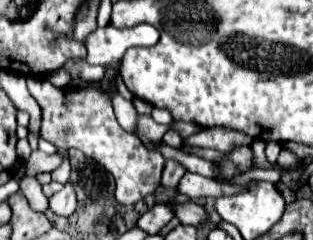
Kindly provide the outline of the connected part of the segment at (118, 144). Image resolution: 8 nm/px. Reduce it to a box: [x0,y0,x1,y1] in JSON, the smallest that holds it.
[28,76,164,206]

